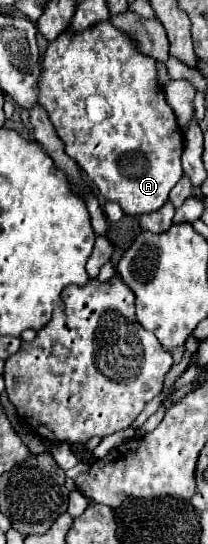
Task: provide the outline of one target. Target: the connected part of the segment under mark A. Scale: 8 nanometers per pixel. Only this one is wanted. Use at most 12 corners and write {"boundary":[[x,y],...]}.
{"boundary":[[103,21],[51,41],[39,105],[135,217],[183,175],[155,59]]}

